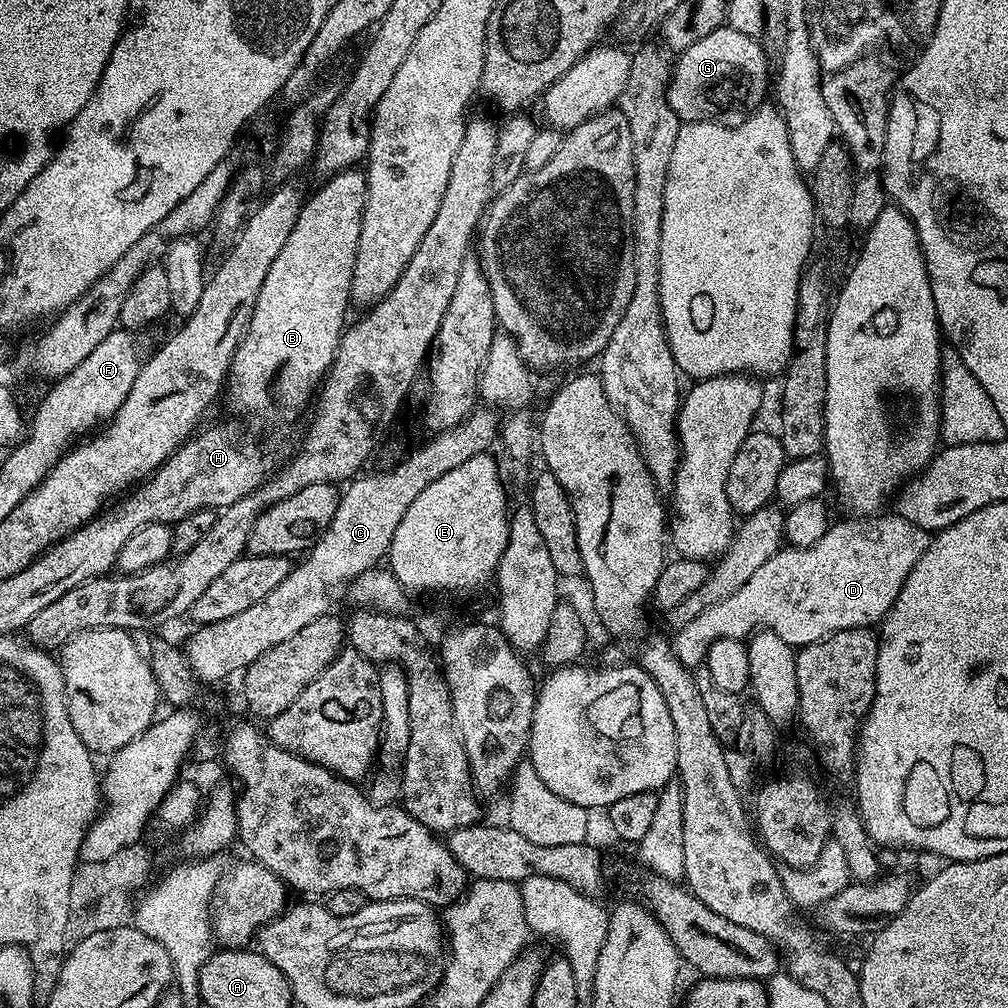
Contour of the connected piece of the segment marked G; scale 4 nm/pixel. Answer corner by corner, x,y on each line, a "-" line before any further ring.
721,26
718,30
706,34
706,38
698,38
698,42
694,42
694,46
690,46
685,52
679,53
679,55
675,57
672,78
668,81
668,101
670,102
670,110
674,110
674,114
682,122
712,120
715,124
724,124
727,128
733,128
742,122
746,122
746,118
752,115
757,108
765,103
764,95
766,95
767,92
769,95
770,92
770,78
768,82
768,62
764,54
763,46
765,47
757,37
749,36
747,32
744,32
740,28
730,28
727,26

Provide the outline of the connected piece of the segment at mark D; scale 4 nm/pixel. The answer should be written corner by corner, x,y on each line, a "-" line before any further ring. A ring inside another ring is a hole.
876,514
871,518
848,518
841,524
833,523
822,534
820,541
809,548
781,547
734,594
722,598
714,606
710,606
694,622
686,622
686,626
675,629
674,655
689,670
703,665
708,659
710,646
718,642
718,638
734,638
744,640
757,630
767,630
778,634
787,644
803,646
824,640
843,628
872,628
879,625
894,606
910,570
922,558
929,546
930,534
925,528
895,514

